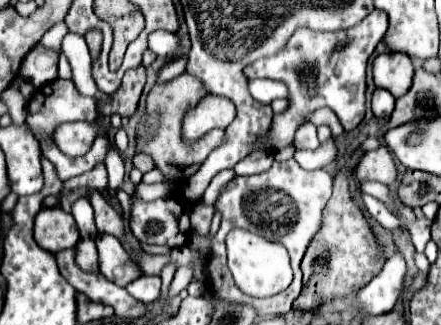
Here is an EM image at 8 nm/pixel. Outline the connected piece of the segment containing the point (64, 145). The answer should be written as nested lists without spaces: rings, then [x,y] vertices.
[[[97,117],[93,123],[65,123],[57,127],[53,141],[69,157],[81,157],[89,151],[89,145],[99,135],[107,137],[107,127],[103,123],[103,117]]]

